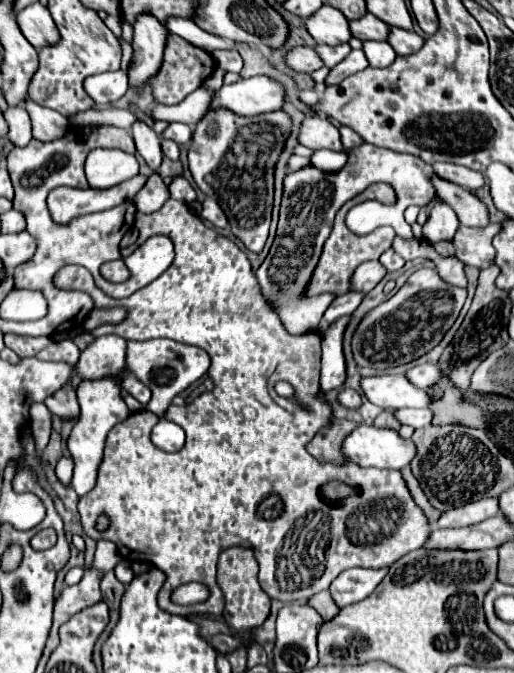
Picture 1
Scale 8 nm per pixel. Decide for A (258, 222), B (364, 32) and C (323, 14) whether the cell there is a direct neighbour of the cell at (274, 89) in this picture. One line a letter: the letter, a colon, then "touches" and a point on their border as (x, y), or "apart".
A: touches (242, 114)
B: apart
C: apart

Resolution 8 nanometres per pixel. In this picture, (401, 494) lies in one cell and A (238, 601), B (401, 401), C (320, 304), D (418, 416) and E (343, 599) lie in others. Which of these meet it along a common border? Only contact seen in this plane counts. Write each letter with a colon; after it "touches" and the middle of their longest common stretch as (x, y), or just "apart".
A: touches (257, 575)
B: apart
C: touches (277, 311)
D: apart
E: touches (355, 567)

